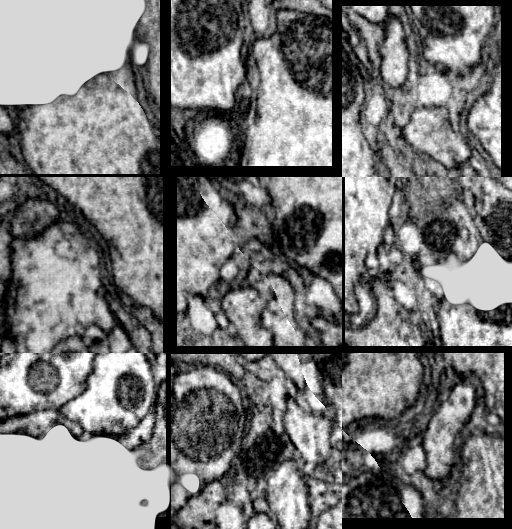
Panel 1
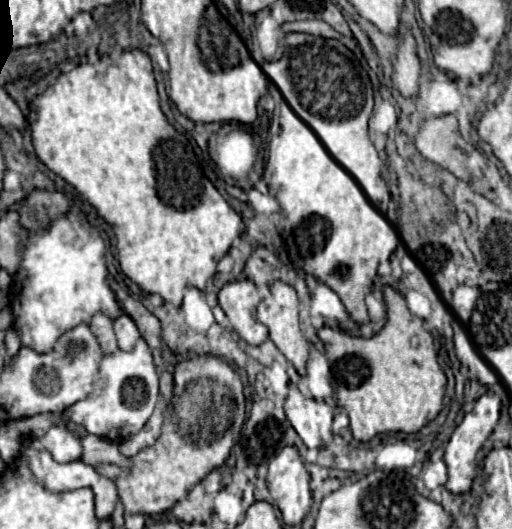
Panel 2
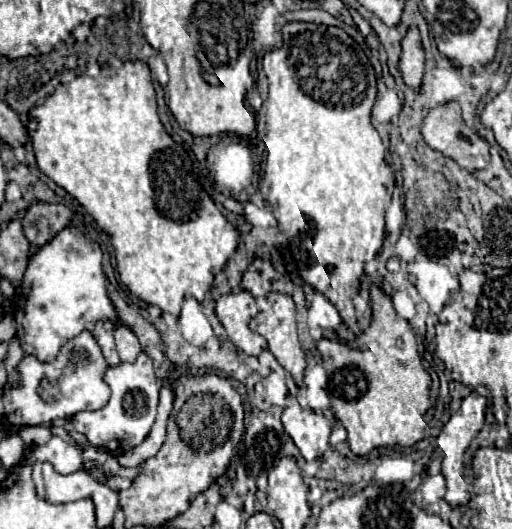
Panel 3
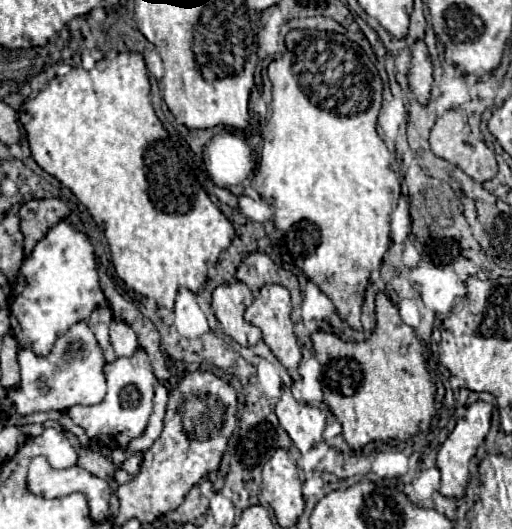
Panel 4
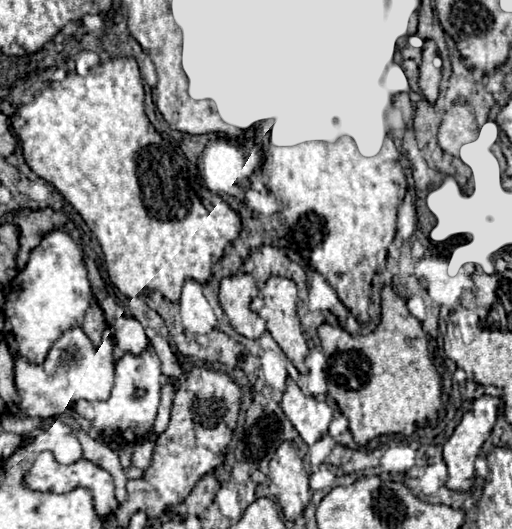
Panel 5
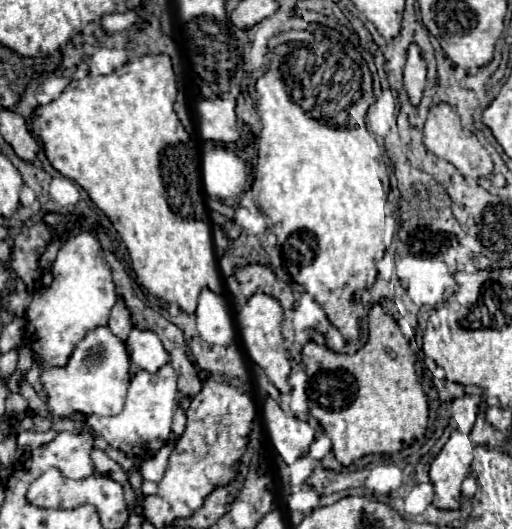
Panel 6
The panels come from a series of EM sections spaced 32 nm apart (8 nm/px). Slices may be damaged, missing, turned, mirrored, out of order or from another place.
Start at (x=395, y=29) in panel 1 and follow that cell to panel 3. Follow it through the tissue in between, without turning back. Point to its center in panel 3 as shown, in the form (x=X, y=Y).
(x=412, y=66)

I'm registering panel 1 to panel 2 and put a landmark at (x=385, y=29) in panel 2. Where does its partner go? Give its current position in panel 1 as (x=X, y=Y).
(x=375, y=22)

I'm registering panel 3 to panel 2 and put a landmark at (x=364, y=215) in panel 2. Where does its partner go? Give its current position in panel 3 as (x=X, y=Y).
(x=349, y=215)

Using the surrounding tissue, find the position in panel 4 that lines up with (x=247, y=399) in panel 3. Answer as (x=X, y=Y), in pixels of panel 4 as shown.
(x=242, y=392)

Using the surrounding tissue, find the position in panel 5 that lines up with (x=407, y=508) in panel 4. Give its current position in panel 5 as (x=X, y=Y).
(x=413, y=501)

